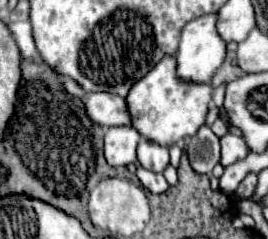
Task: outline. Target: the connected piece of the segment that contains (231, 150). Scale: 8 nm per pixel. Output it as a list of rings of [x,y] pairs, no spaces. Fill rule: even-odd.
[[[227,134],[221,138],[221,166],[229,166],[236,161],[245,158],[249,154],[249,148],[245,144],[245,140],[241,136],[235,136],[235,134]]]

